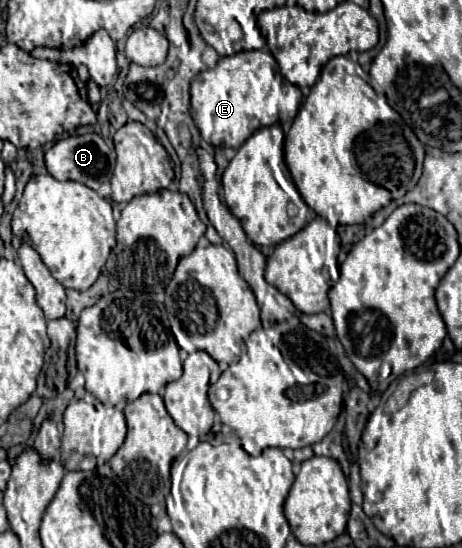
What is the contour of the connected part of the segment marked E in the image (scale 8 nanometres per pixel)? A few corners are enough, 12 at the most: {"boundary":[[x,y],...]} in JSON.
{"boundary":[[267,49],[223,57],[191,83],[215,147],[287,129],[301,91]]}

